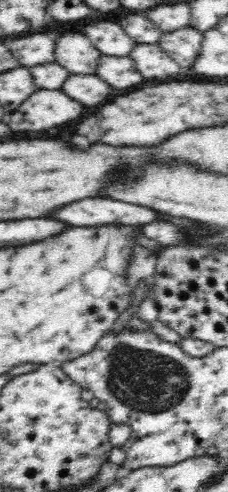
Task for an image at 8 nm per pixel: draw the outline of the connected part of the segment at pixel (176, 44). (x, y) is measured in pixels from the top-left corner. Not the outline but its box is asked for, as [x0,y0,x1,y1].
[160,27,204,71]

